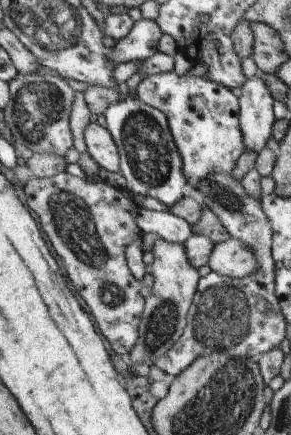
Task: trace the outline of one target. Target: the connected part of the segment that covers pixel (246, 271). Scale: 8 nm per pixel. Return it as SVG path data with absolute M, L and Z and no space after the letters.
M231 237L215 245L208 266L220 275L242 279L254 273L259 263L248 245Z

